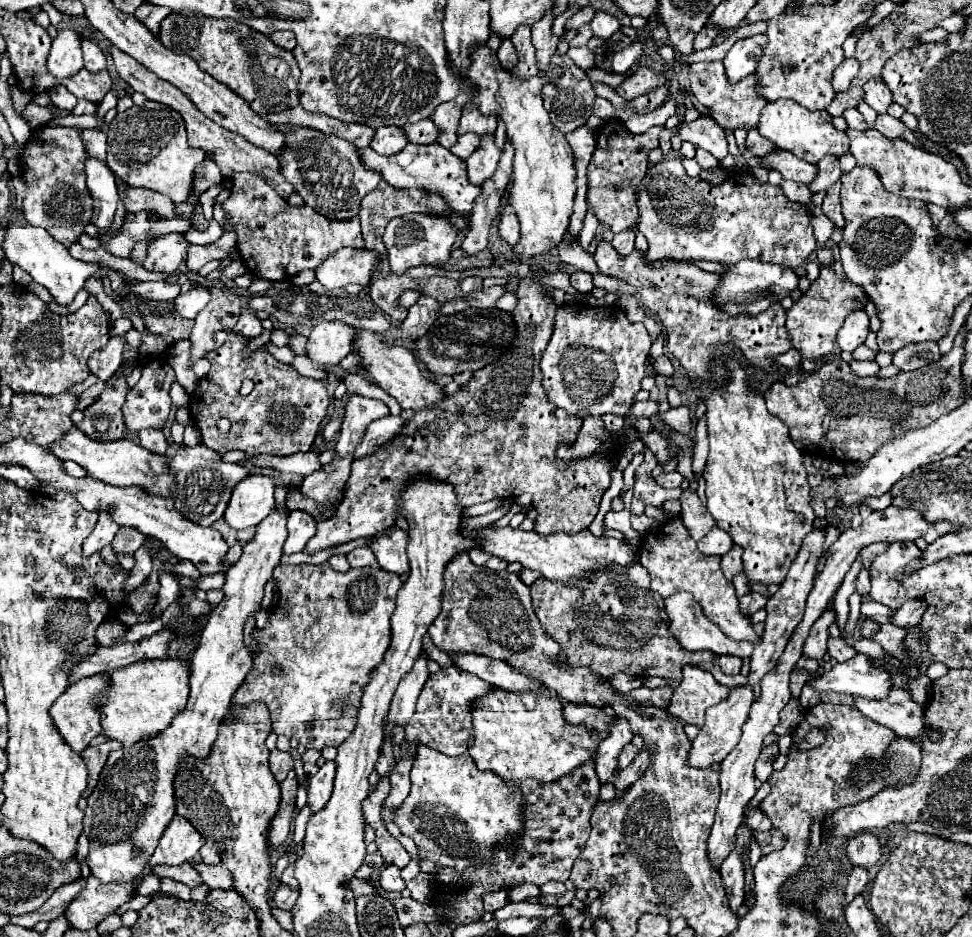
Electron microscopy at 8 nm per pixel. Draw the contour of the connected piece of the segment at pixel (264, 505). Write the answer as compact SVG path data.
M263 475L243 479L231 495L223 519L231 529L247 529L259 525L275 507L275 483Z

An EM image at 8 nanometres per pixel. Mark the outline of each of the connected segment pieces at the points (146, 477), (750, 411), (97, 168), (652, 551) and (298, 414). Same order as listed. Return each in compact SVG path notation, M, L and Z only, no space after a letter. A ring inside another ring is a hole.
M71 427L61 439L53 441L51 449L49 449L59 461L75 461L77 465L81 465L83 469L89 471L91 477L101 479L105 483L113 483L113 485L133 485L137 483L139 487L155 487L155 491L161 491L161 495L171 499L171 485L173 479L169 479L169 469L165 465L165 457L163 455L153 455L147 449L143 449L141 445L127 441L127 439L119 439L119 441L93 441L89 439L85 433L81 433L77 427Z
M723 357L727 367L727 377L723 385L707 387L703 403L707 407L707 433L709 433L709 457L703 469L707 509L713 515L717 527L725 529L731 539L743 547L743 565L749 583L781 583L797 557L797 551L805 535L813 529L813 509L811 509L811 487L807 483L807 473L801 465L801 451L789 439L789 429L785 423L771 415L765 407L765 399L759 391L747 387L745 371L735 357Z
M87 157L85 173L87 173L87 187L93 195L93 205L95 205L91 223L95 223L101 229L101 233L107 233L119 203L115 175L107 167L107 163L99 161L97 157Z
M671 519L661 525L657 531L643 537L643 545L639 547L639 563L651 575L651 589L663 597L669 597L677 591L689 591L695 601L701 605L703 613L721 627L721 631L733 641L749 641L759 643L761 637L755 635L751 627L751 617L741 613L739 599L731 581L727 581L719 567L719 557L703 555L697 549L697 543L691 539L689 531L681 523L681 519Z
M231 333L225 345L213 351L213 355L207 355L211 371L197 383L189 399L189 411L193 425L201 433L201 441L209 449L221 453L233 449L241 449L249 455L293 455L309 451L319 431L319 423L327 415L327 387L317 385L315 379L299 375L289 365L273 359L265 349L245 355L243 347L247 347L247 343L247 339ZM243 379L255 381L255 389L247 397L241 397L239 393ZM221 417L231 421L227 433L221 433L217 427Z

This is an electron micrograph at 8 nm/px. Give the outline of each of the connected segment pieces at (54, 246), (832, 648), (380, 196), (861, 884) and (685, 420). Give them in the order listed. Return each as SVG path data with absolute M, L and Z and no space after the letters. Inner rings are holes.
M13 211L11 217L9 217L9 223L5 227L3 249L5 249L7 261L13 263L13 265L17 263L39 285L47 287L59 305L69 305L75 299L77 291L87 281L87 277L91 277L91 275L95 275L99 271L97 263L87 263L87 261L73 259L69 255L69 251L65 247L61 247L61 243L57 243L45 229L29 225L19 211Z
M829 637L829 639L827 639L827 653L829 653L835 661L839 661L839 663L849 661L853 655L857 655L857 651L855 651L853 647L849 647L841 637Z
M381 181L369 195L365 195L365 199L361 199L361 209L359 209L359 221L361 221L361 231L363 231L363 241L365 241L365 249L375 251L379 255L385 255L385 245L381 243L381 235L387 227L387 223L395 217L403 217L407 213L429 213L441 219L447 219L453 229L457 229L457 233L465 231L469 227L469 217L463 215L455 215L449 205L445 203L445 199L441 195L437 195L435 191L423 191L423 189L405 188L397 189L389 187L385 181Z
M853 867L853 871L851 871L851 875L849 875L849 883L847 883L847 887L845 887L845 897L843 897L843 907L855 897L855 895L859 895L863 889L865 889L865 885L869 883L869 875L867 875L867 871L863 869L863 867Z
M671 407L667 413L659 415L673 431L679 431L683 435L689 435L693 429L693 421L691 421L691 411L687 407Z

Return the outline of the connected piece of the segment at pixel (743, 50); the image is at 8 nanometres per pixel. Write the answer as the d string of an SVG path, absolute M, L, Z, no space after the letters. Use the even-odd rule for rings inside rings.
M753 35L749 39L737 41L723 59L727 81L737 83L747 75L751 75L753 67L757 67L757 59L761 57L763 47L765 47L765 35Z

